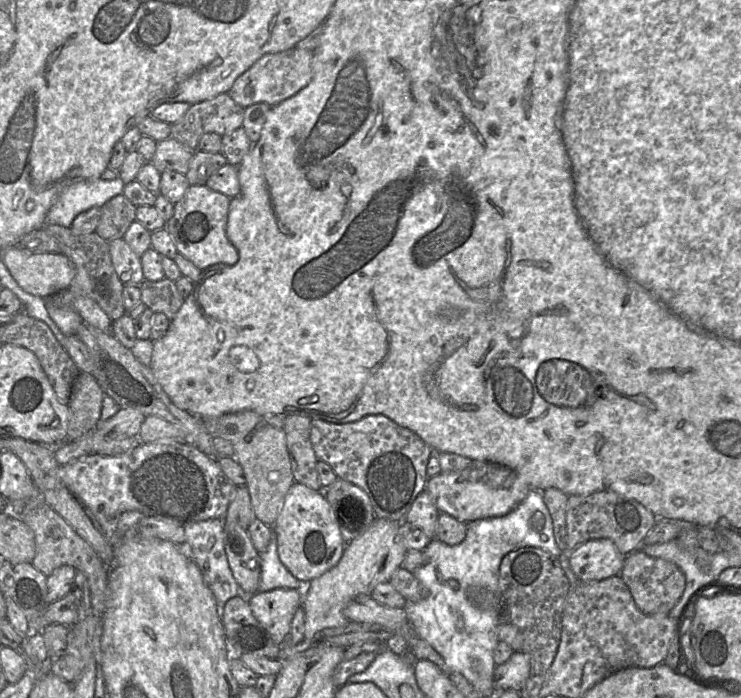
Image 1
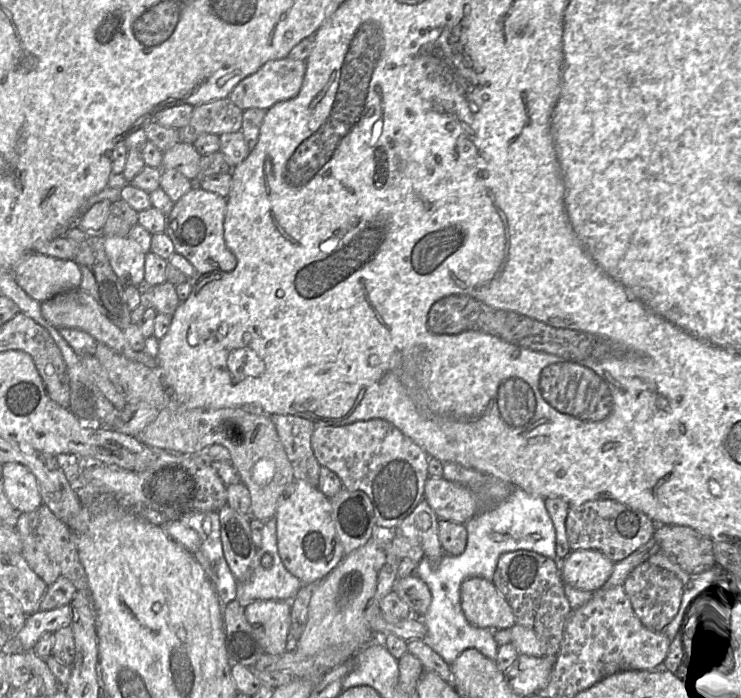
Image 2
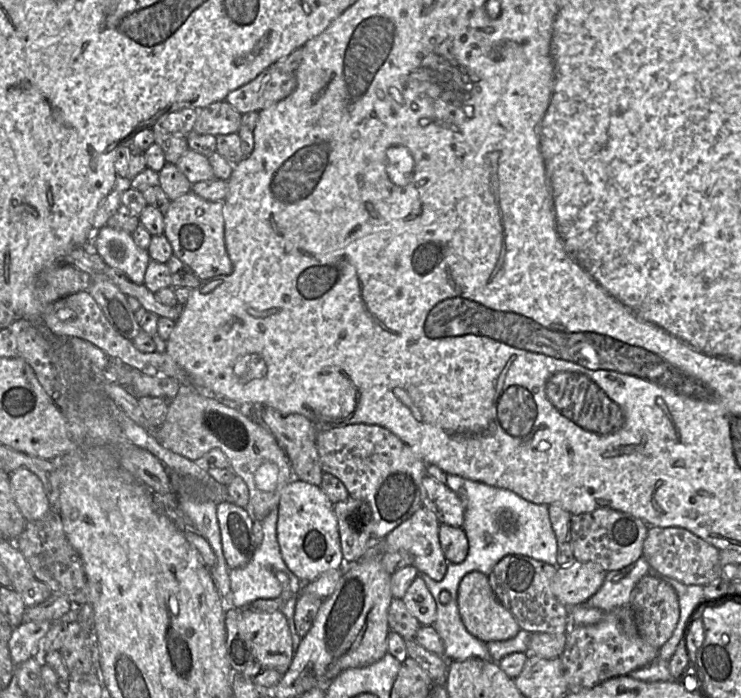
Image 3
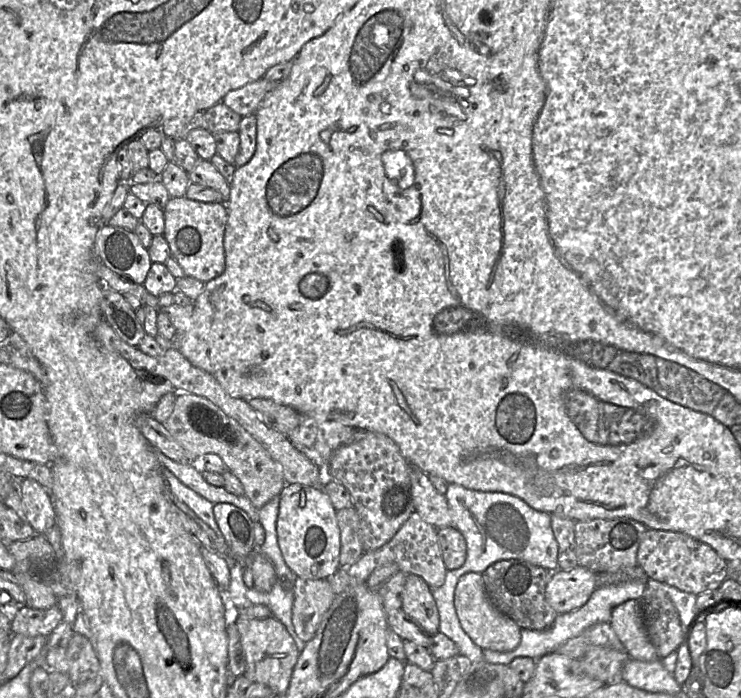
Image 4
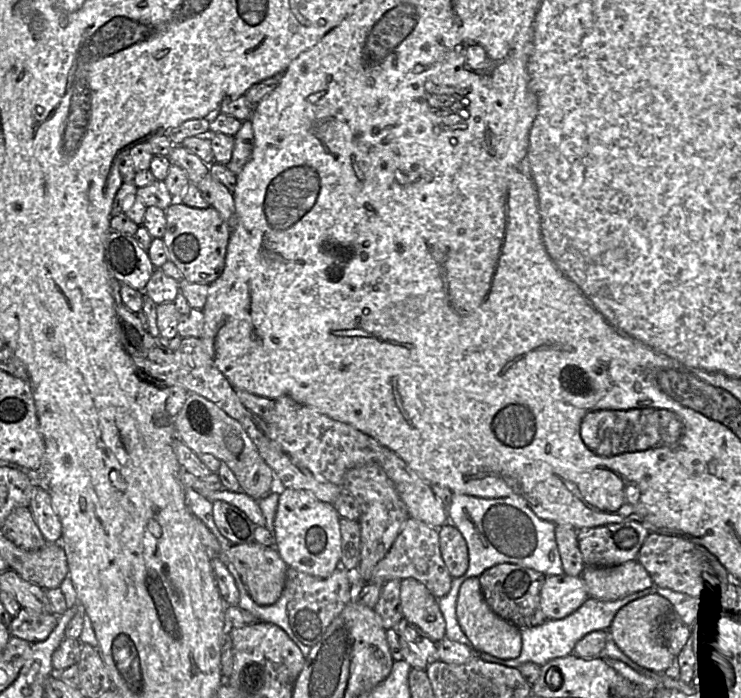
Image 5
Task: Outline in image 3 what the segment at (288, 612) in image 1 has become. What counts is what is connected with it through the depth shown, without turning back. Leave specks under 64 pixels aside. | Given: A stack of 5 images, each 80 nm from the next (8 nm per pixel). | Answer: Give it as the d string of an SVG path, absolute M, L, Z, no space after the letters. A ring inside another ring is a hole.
M245 607L240 610L240 616L244 623L255 661L265 668L278 671L282 675L286 673L292 662L294 649L287 620L283 613L280 610L257 612Z

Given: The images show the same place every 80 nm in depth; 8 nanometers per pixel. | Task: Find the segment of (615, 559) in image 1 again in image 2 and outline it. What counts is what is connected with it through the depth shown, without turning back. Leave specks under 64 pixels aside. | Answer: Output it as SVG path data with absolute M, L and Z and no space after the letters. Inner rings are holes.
M576 550L561 562L560 575L564 584L593 593L606 584L613 568L614 563L598 551Z

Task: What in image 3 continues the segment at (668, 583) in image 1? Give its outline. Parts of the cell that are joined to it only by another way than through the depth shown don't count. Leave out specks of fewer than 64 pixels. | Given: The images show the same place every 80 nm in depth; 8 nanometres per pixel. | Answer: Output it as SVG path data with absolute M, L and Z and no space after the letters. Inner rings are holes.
M647 573L635 585L629 603L638 634L651 646L660 650L672 636L679 619L679 602L675 589L655 573Z

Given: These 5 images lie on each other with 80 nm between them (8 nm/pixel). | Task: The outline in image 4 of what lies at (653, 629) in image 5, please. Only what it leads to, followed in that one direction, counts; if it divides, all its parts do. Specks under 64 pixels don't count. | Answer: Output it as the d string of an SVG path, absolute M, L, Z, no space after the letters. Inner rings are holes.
M642 598L629 600L615 607L610 625L630 659L643 662L660 660L646 632Z

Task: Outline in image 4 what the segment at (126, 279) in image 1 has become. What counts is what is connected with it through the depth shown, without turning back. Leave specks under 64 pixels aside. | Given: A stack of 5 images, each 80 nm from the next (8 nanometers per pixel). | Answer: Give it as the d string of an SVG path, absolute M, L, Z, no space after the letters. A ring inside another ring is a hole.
M104 223L95 237L95 258L136 284L143 284L152 260L134 232Z

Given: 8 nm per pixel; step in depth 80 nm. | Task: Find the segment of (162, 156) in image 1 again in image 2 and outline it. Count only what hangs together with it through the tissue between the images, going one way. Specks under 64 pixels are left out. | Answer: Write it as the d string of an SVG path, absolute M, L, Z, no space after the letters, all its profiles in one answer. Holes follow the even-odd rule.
M179 142L163 152L161 169L175 169L196 182L200 171L201 155L191 143Z

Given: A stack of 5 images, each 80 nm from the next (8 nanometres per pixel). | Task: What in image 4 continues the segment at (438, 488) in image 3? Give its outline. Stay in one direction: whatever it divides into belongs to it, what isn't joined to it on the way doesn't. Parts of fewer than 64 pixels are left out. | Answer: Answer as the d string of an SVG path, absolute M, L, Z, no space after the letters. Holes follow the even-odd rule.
M412 466L410 468L410 482L414 511L425 522L436 528L452 525L445 494L441 494L435 489L428 475Z

